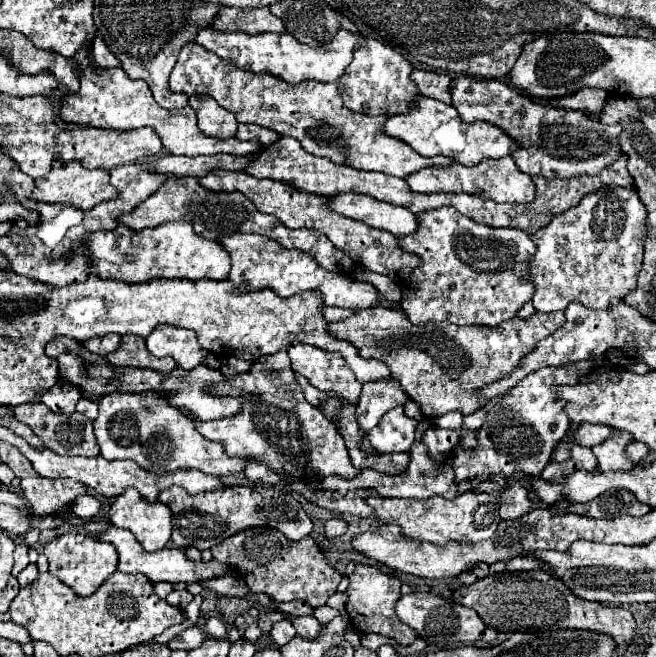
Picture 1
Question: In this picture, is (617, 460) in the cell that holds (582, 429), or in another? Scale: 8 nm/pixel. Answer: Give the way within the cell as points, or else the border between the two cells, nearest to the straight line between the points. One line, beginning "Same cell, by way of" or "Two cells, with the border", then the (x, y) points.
Two cells, with the border (592, 449), (594, 446), (597, 446), (598, 444), (602, 444), (602, 442), (605, 442), (606, 438), (609, 438), (610, 434), (613, 434), (615, 430)

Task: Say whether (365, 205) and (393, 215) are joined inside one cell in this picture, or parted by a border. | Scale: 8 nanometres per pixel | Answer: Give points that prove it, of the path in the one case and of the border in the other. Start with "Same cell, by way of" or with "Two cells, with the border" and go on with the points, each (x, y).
Same cell, by way of (379, 210)

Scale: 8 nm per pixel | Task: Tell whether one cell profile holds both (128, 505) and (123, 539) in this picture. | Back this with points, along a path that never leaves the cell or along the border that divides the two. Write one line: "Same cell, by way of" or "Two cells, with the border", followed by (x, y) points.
Two cells, with the border (113, 525), (130, 530), (144, 550), (151, 553), (162, 550)

